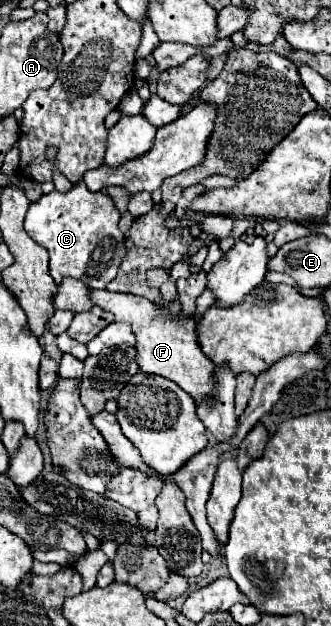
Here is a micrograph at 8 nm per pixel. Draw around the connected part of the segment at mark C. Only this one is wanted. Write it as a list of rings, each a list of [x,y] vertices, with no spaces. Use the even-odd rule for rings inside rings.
[[[80,181],[68,193],[52,191],[32,203],[24,219],[24,229],[48,251],[50,275],[56,285],[60,285],[64,277],[74,277],[84,281],[90,289],[106,289],[126,255],[118,221],[120,213],[112,199],[104,193],[90,193],[84,181]]]

